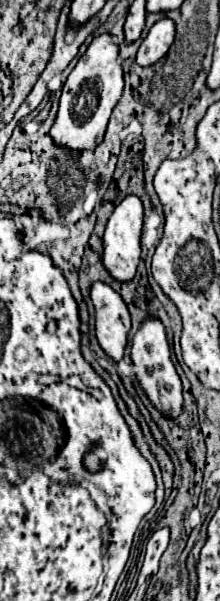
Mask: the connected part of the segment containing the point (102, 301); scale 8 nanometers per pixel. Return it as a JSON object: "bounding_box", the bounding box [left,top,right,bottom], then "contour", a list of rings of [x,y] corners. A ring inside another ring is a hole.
{"bounding_box":[90,282,130,362],"contour":[[[104,282],[92,284],[90,298],[96,308],[96,338],[104,352],[120,362],[130,330],[130,312],[126,308],[126,302]]]}

